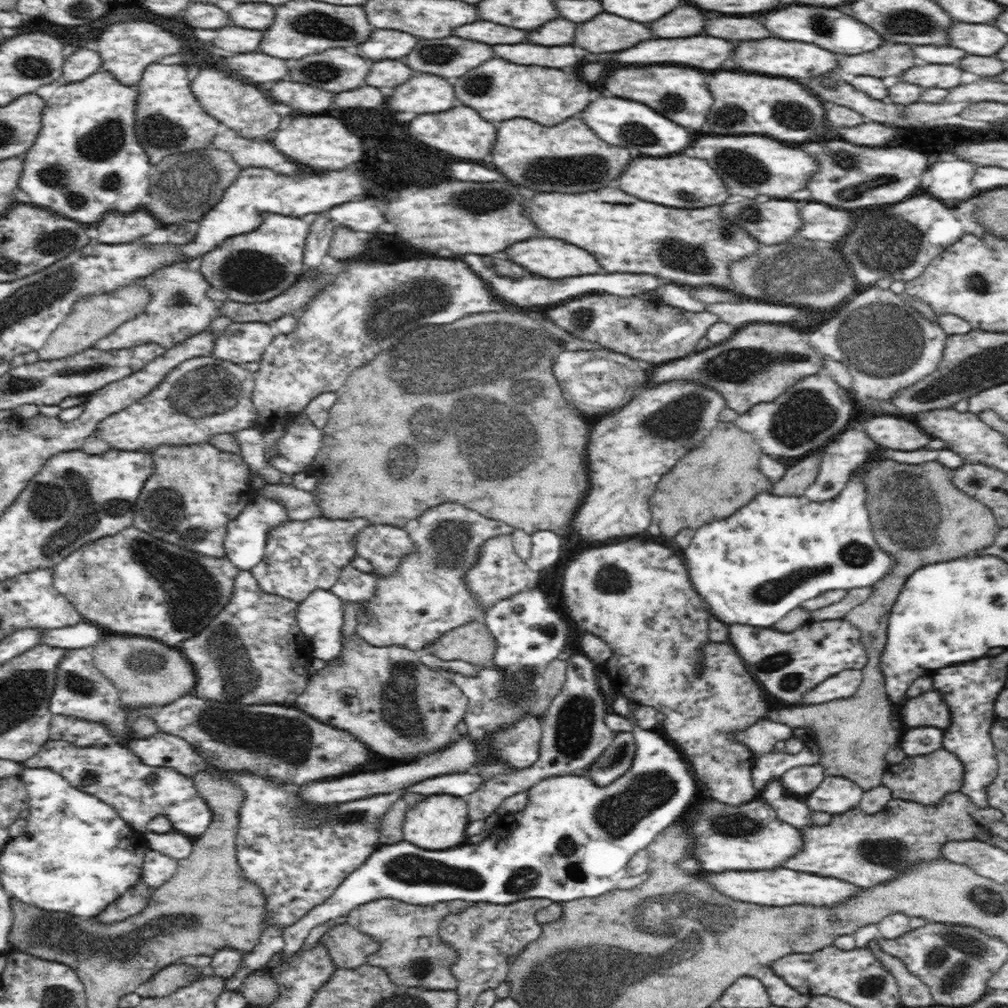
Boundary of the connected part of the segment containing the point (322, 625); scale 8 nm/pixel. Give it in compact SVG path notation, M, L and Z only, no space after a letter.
M331 589L312 591L306 600L299 603L297 620L303 637L307 639L309 653L312 658L330 661L341 656L345 642L344 633L344 607L343 600L336 596Z

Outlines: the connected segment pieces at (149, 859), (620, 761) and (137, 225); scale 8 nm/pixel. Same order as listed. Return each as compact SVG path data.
M148 848L144 854L143 868L140 874L149 887L157 889L170 879L176 870L178 870L178 863L175 858Z
M632 732L615 733L614 740L592 768L582 772L598 787L606 787L632 767L635 760L636 743Z
M108 212L96 223L99 242L111 245L136 242L161 225L148 212Z

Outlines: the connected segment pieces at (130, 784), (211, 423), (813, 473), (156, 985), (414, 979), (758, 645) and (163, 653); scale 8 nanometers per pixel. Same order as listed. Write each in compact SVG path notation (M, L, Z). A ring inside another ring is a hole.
M50 739L42 745L36 756L28 758L23 764L30 769L52 769L74 788L114 807L124 822L138 832L148 832L146 826L150 820L158 814L164 814L172 821L174 831L195 839L213 819L213 812L199 795L192 778L167 767L148 767L124 744L80 747L65 740ZM150 774L156 774L153 784L145 781Z
M208 352L206 356L196 356L194 359L186 360L174 370L168 372L164 380L156 385L142 399L138 399L124 410L118 411L116 414L108 416L102 420L97 426L97 434L100 435L110 447L117 448L121 451L140 451L151 452L162 446L179 446L180 444L193 444L207 442L212 434L223 435L224 433L234 433L245 428L250 428L259 417L256 416L255 405L252 404L252 390L254 390L253 372L242 367L242 364L234 364L229 360L221 360ZM226 363L226 368L232 370L232 374L242 380L242 404L236 404L234 410L230 410L228 414L222 414L218 418L216 416L208 416L208 418L188 418L186 414L180 414L178 410L174 410L174 406L168 402L170 390L172 386L180 386L186 378L186 374L190 370L196 370L200 366L206 364Z
M821 451L800 458L797 464L786 469L778 482L772 484L771 493L776 496L802 496L806 488L815 482L821 460Z
M168 965L150 978L152 987L150 988L150 997L170 995L178 990L179 987L189 986L193 979L199 979L201 976L194 971L195 968L187 965Z
M377 899L353 908L348 913L347 923L380 943L379 950L367 956L367 963L383 968L395 985L452 991L458 986L451 969L457 952L448 943L442 942L439 926L446 915L463 912L470 905L466 900L421 906L395 899Z
M845 619L814 621L788 633L742 624L732 624L728 629L732 646L742 656L754 678L762 682L772 696L784 702L800 702L800 696L816 684L848 669L862 671L868 662L862 633Z
M128 635L108 636L106 640L102 640L100 644L96 644L96 647L91 649L94 665L118 690L120 701L124 706L132 708L163 707L182 696L193 693L197 684L197 676L192 664L184 656L184 652L179 650L179 647L167 647L158 643L156 639L134 638L134 640L128 640L128 638L130 638Z

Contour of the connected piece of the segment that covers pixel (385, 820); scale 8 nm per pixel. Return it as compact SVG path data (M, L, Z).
M404 794L398 802L391 804L390 810L382 816L382 825L378 828L379 844L394 844L404 840L404 816L421 800L424 800L424 795Z

